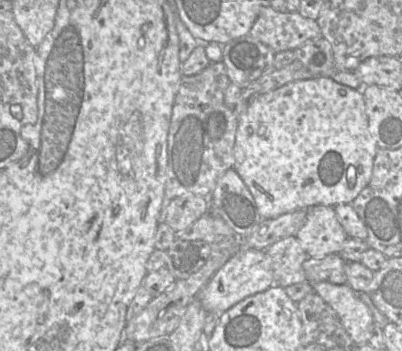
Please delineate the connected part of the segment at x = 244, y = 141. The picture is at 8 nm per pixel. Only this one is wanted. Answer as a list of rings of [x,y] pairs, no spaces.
[[[330,77],[291,81],[258,96],[238,117],[233,168],[251,192],[262,218],[316,204],[351,203],[372,176],[378,146],[369,131],[362,92]]]

